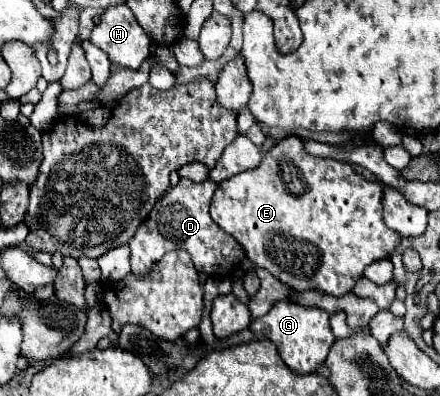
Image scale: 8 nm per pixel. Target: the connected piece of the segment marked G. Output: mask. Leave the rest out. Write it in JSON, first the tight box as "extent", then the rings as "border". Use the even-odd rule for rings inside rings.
{"extent":[251,299,335,375],"border":[[[287,299],[277,301],[267,315],[253,319],[251,331],[261,333],[263,337],[271,339],[277,345],[279,355],[285,361],[285,365],[289,369],[293,369],[295,373],[301,373],[301,375],[317,371],[319,365],[323,365],[331,345],[335,343],[335,335],[333,335],[331,325],[329,325],[329,313],[327,311],[315,309],[315,307],[305,307],[305,305],[287,301]]]}

